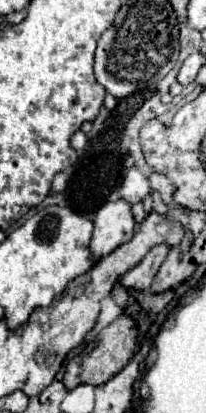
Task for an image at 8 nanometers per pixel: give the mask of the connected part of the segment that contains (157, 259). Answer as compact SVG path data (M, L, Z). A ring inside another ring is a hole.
M158 244L154 246L140 264L136 264L134 268L130 268L124 276L122 276L122 286L124 288L136 288L136 290L148 290L150 282L154 280L160 264L166 260L170 252L168 244Z

